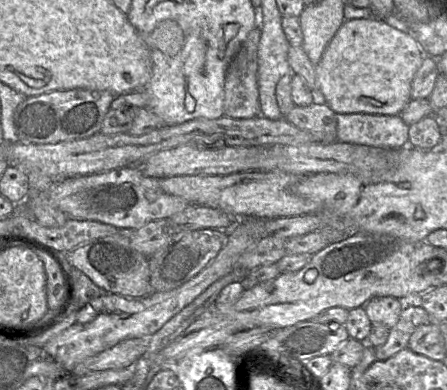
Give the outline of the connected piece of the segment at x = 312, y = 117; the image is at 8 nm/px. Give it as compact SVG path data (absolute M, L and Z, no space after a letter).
M313 89L313 102L309 105L295 105L282 118L294 126L311 132L317 139L314 143L337 141L337 121L335 112L325 103L318 89Z

